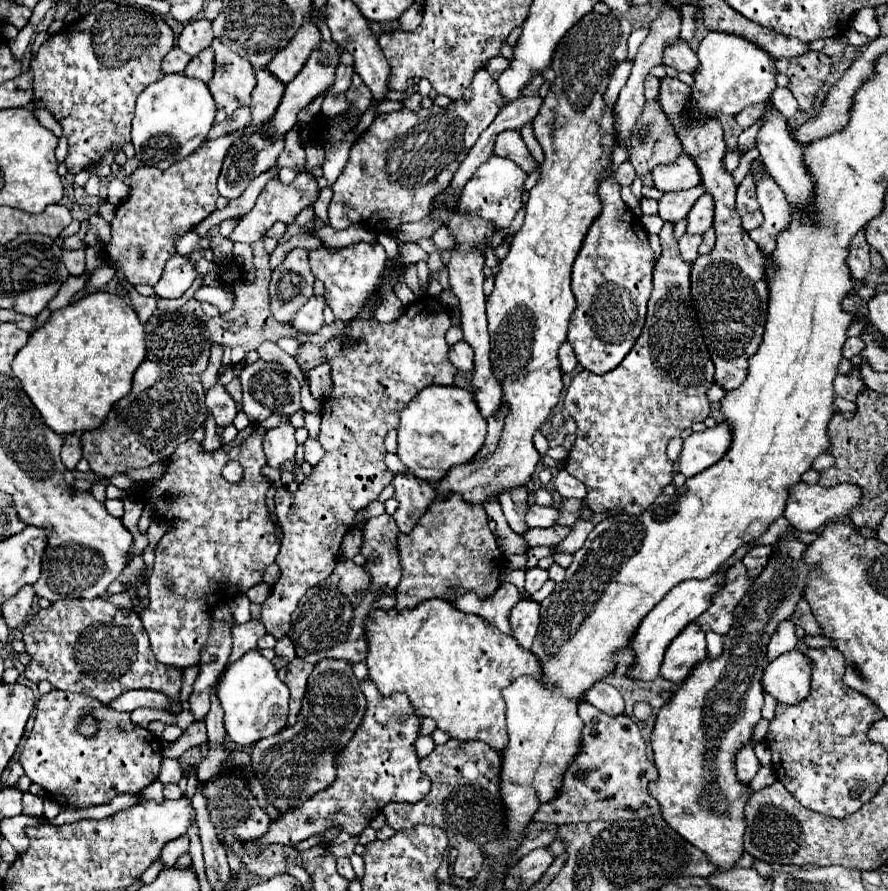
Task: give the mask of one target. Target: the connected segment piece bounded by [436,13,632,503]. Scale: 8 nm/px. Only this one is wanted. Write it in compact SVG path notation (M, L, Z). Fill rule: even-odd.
M588 13L582 17L560 41L556 47L552 69L556 73L554 83L548 89L544 99L544 107L540 107L540 115L536 117L534 135L544 149L544 163L540 165L540 179L530 189L530 197L526 203L526 219L522 229L514 235L508 255L500 261L500 273L496 273L494 291L486 301L488 329L490 329L490 361L492 373L502 385L502 395L508 405L508 415L504 419L502 437L498 449L480 463L466 463L452 467L438 483L436 495L446 497L452 493L460 493L468 503L482 503L488 495L498 495L504 487L520 487L526 485L530 475L540 461L540 453L532 443L534 431L546 421L562 393L562 369L558 363L558 347L566 341L568 319L576 309L576 301L570 289L570 271L572 263L580 251L582 239L592 225L592 219L600 213L600 199L596 195L596 175L604 171L604 167L612 167L610 153L616 145L614 139L614 115L612 107L608 107L602 99L614 67L626 59L628 55L628 37L632 33L630 21L622 17L614 17L612 13Z

